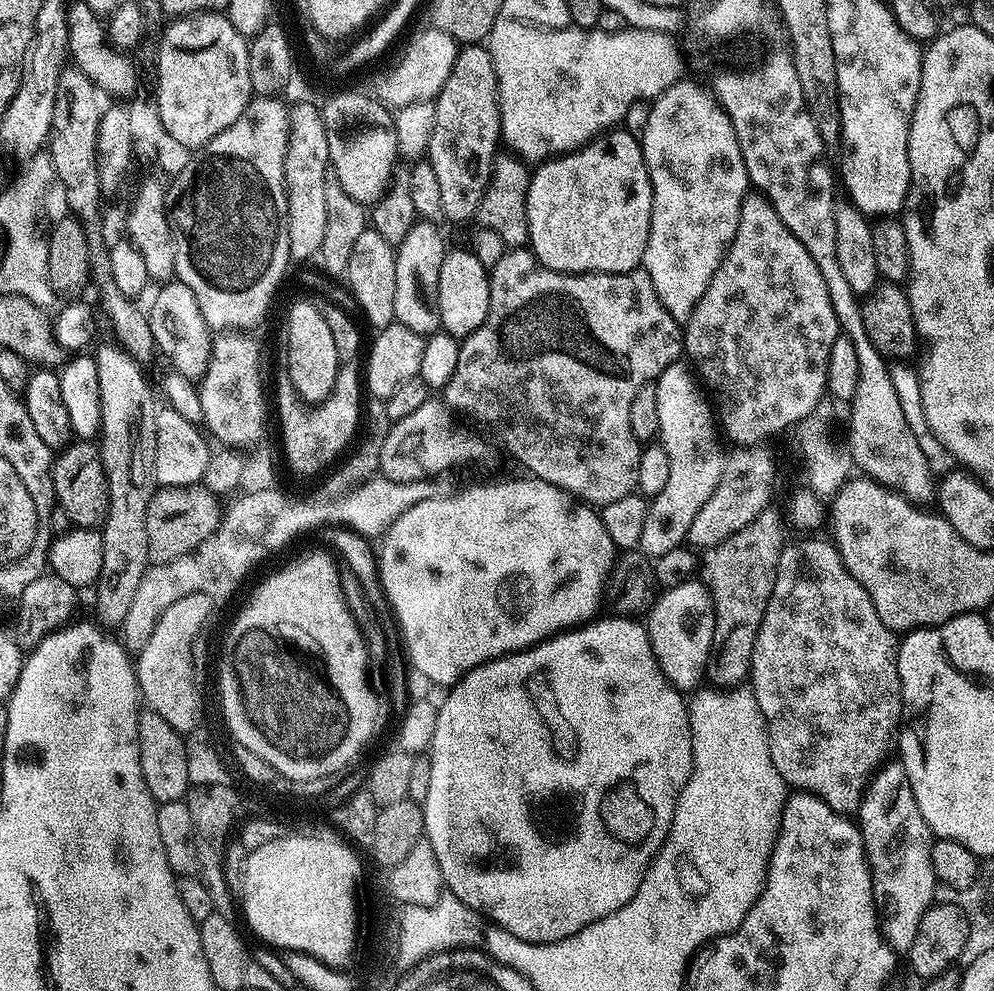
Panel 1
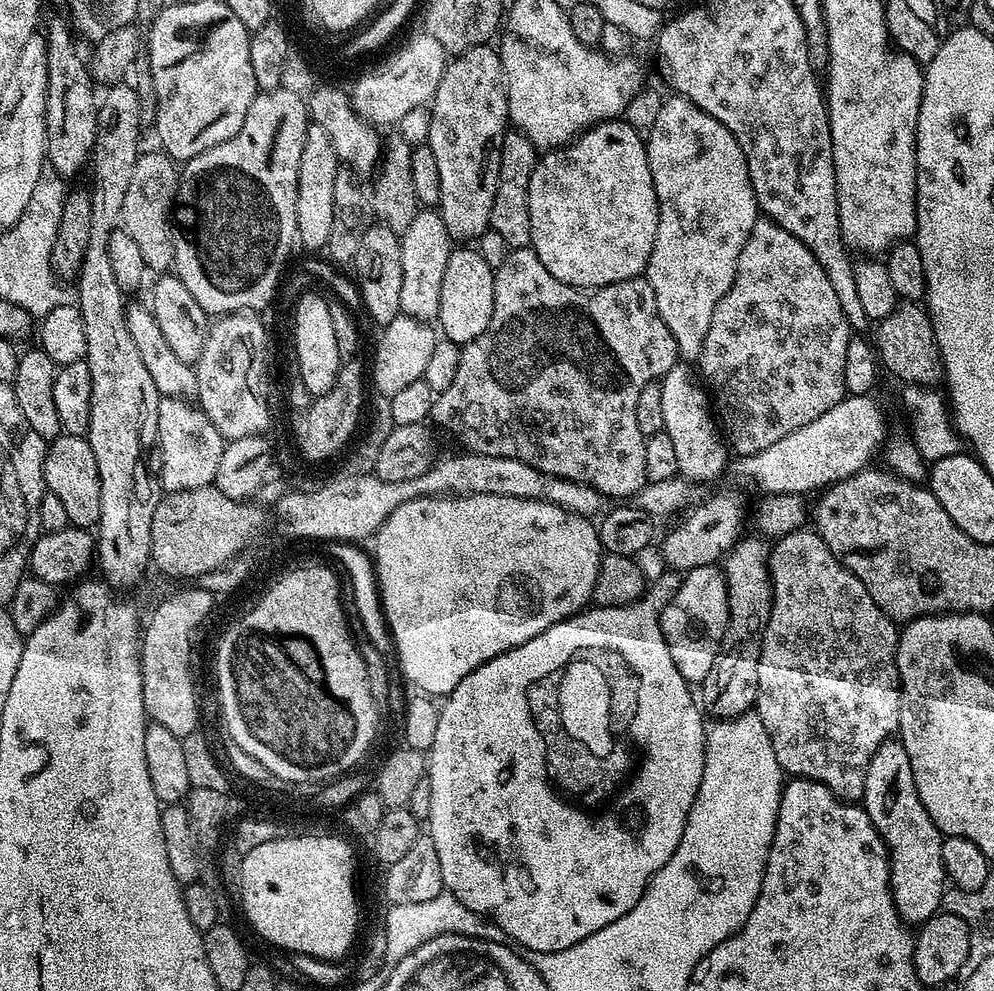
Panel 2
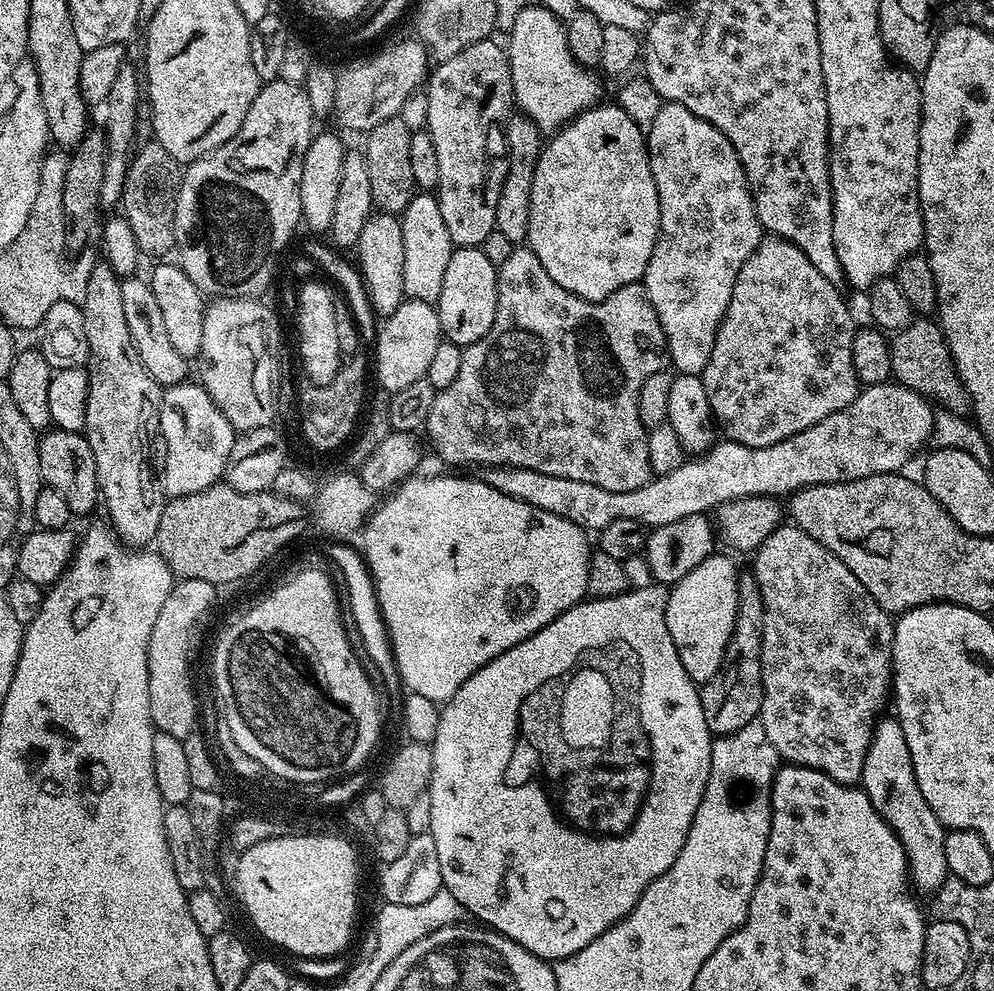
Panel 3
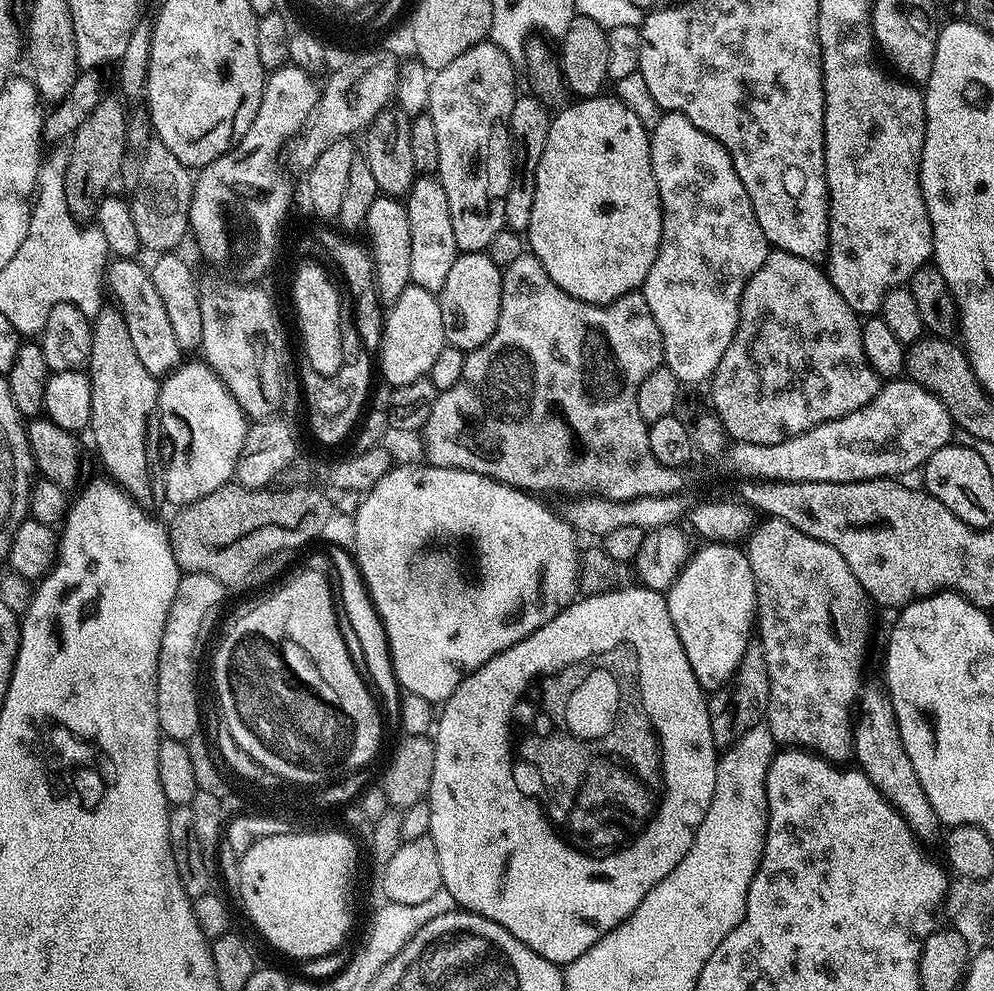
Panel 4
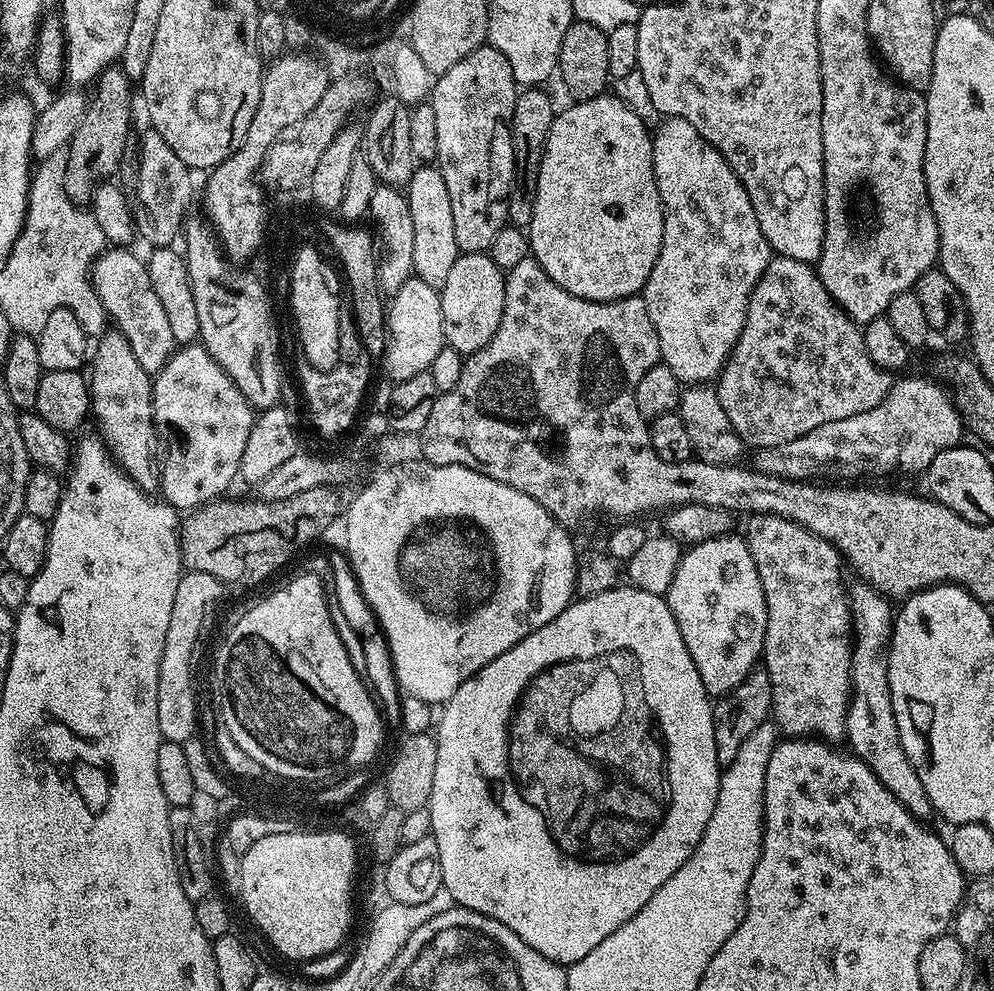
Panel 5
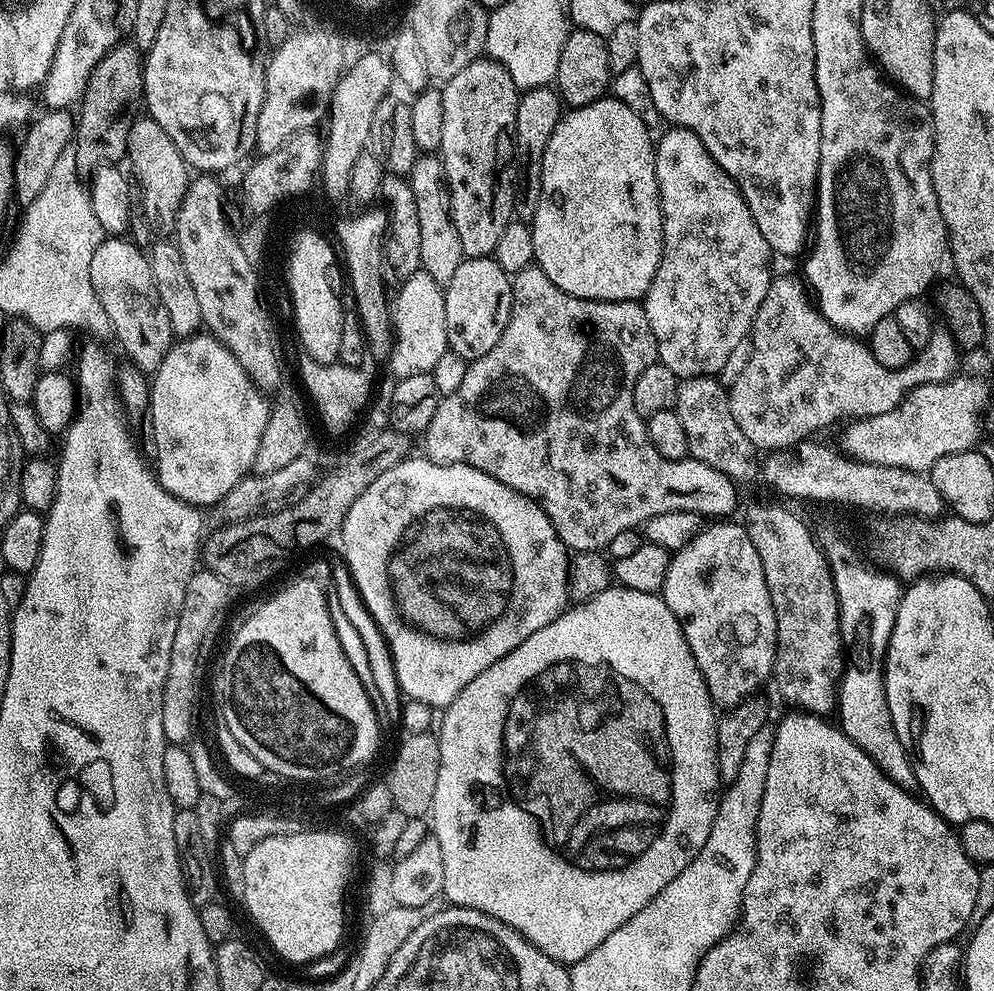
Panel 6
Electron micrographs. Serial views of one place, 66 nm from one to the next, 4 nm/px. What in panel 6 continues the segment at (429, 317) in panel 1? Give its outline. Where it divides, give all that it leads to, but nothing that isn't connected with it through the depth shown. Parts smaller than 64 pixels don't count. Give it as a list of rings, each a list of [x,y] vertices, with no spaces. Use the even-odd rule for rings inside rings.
[[[424,154],[417,158],[407,182],[414,190],[414,203],[418,206],[420,267],[423,272],[430,274],[430,278],[434,278],[434,282],[446,286],[450,278],[454,278],[454,270],[458,270],[466,257],[462,250],[462,241],[458,239],[458,230],[454,230],[448,179],[439,155]]]

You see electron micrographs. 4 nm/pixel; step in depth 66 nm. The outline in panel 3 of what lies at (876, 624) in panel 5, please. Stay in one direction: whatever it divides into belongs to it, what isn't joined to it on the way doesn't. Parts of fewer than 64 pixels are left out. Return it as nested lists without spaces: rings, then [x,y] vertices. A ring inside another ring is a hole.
[[[877,719],[860,778],[864,793],[870,798],[874,810],[878,810],[878,814],[902,842],[902,850],[908,859],[911,887],[917,893],[938,891],[943,886],[944,879],[949,879],[950,876],[944,845],[946,829],[934,814],[934,810],[930,810],[926,798],[922,798],[922,790],[918,790],[910,758],[910,746],[906,746],[906,734],[902,734],[899,720]]]

